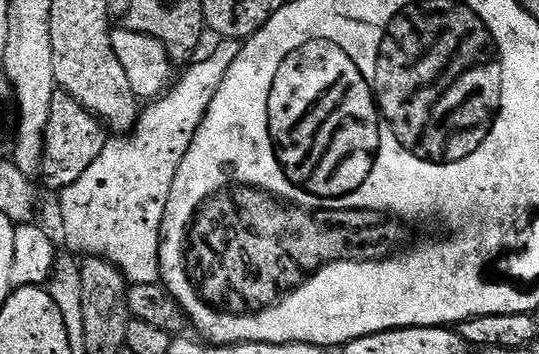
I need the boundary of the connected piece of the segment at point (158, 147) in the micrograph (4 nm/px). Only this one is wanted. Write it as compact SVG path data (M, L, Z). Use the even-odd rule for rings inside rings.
M222 39L217 43L219 45L203 61L195 60L189 66L191 69L187 71L186 77L179 79L178 86L176 81L169 92L149 102L149 106L139 112L138 122L129 135L118 135L107 140L96 163L92 163L92 167L88 167L88 171L84 171L76 183L61 190L58 209L62 212L62 229L66 232L67 243L81 255L102 257L112 262L126 276L130 285L157 284L161 280L159 247L172 179L176 179L176 171L191 146L202 117L208 111L224 75L228 75L228 67L232 67L240 48L239 42L234 39Z

